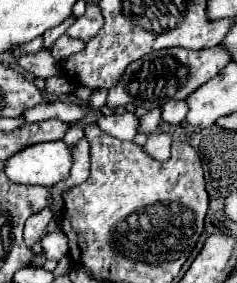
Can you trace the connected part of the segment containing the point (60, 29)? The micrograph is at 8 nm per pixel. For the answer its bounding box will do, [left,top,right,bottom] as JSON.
[42,16,74,50]

